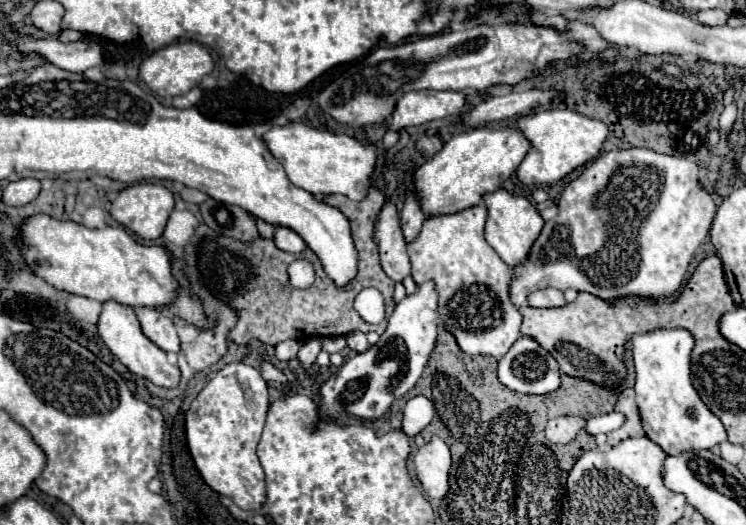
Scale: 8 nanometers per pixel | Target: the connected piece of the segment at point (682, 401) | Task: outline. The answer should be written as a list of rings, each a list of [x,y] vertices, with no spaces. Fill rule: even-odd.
[[[657,330],[649,334],[637,334],[633,338],[635,360],[635,400],[639,406],[645,434],[659,444],[669,456],[681,452],[711,450],[727,440],[727,432],[721,420],[701,402],[691,384],[691,360],[693,336],[687,330]]]

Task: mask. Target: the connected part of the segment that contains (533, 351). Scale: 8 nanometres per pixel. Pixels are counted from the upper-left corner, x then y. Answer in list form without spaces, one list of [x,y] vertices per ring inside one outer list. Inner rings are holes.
[[[521,336],[511,346],[511,350],[499,360],[497,374],[499,374],[499,382],[503,386],[507,386],[515,392],[523,392],[523,394],[549,394],[549,392],[557,390],[561,384],[561,372],[559,372],[557,360],[531,336]]]

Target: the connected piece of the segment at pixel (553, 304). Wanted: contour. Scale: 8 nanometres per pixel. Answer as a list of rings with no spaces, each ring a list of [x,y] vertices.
[[[545,288],[545,290],[537,290],[533,294],[529,294],[527,304],[533,308],[561,308],[565,306],[565,298],[563,292],[557,288]]]

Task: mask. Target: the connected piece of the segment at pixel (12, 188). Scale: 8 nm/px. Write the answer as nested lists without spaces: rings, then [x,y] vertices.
[[[23,178],[23,180],[11,182],[3,190],[3,204],[7,204],[7,206],[25,206],[31,200],[37,198],[39,190],[41,190],[41,184],[35,178]]]

